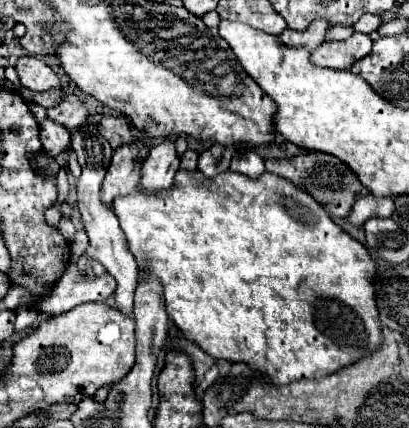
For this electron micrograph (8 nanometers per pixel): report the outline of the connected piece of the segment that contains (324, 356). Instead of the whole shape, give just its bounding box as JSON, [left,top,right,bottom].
[114,169,382,386]

